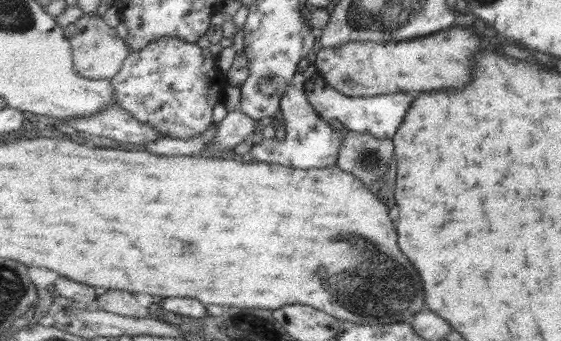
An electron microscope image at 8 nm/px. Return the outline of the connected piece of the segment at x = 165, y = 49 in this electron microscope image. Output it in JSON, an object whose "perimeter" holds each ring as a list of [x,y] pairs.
{"perimeter":[[[178,36],[160,37],[142,50],[131,51],[118,75],[111,79],[118,105],[128,110],[137,120],[146,122],[163,135],[178,139],[199,136],[213,127],[214,107],[225,99],[225,91],[230,85],[227,74],[220,70],[218,54],[210,49],[198,47],[196,42],[184,41]]]}

